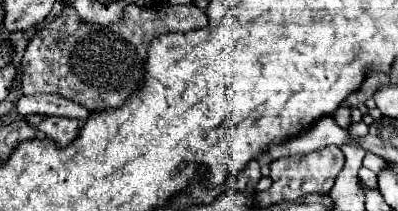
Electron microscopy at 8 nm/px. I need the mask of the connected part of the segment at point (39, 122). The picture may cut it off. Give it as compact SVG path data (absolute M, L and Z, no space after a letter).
M27 116L27 122L31 126L35 126L45 138L57 142L59 146L69 144L79 128L81 128L81 120L73 120L73 118L61 118L61 116Z

